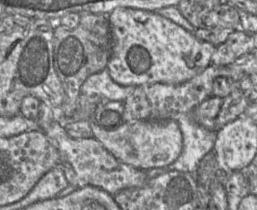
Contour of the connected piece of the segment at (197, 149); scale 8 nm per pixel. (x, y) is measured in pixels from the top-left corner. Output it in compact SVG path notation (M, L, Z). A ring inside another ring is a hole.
M192 113L179 116L176 121L183 135L183 150L177 160L170 165L147 170L148 178L154 178L169 171L195 173L201 159L214 148L217 132L195 122Z

